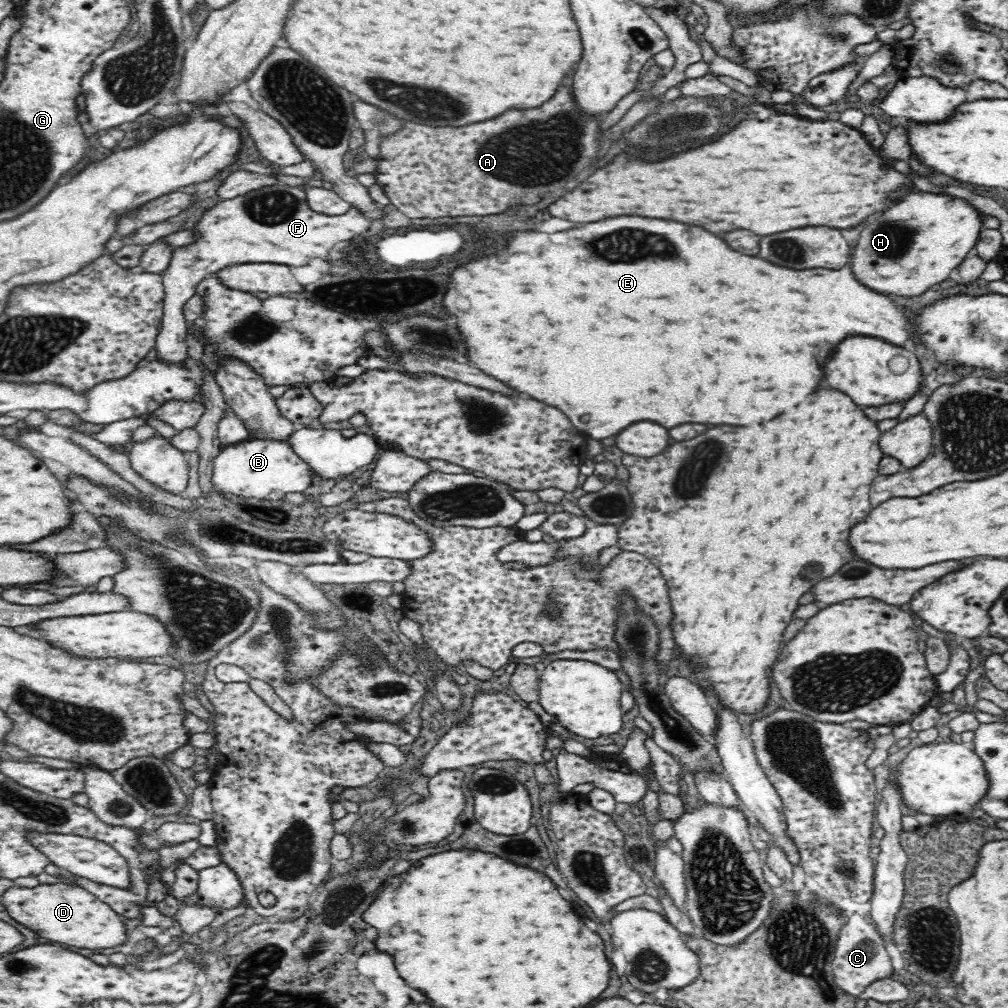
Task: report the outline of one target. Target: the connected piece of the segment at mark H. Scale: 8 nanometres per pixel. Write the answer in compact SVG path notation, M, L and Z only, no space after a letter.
M906 194L880 214L872 214L860 230L852 254L852 272L868 288L896 296L918 296L949 278L978 242L989 215L964 198L946 194Z

